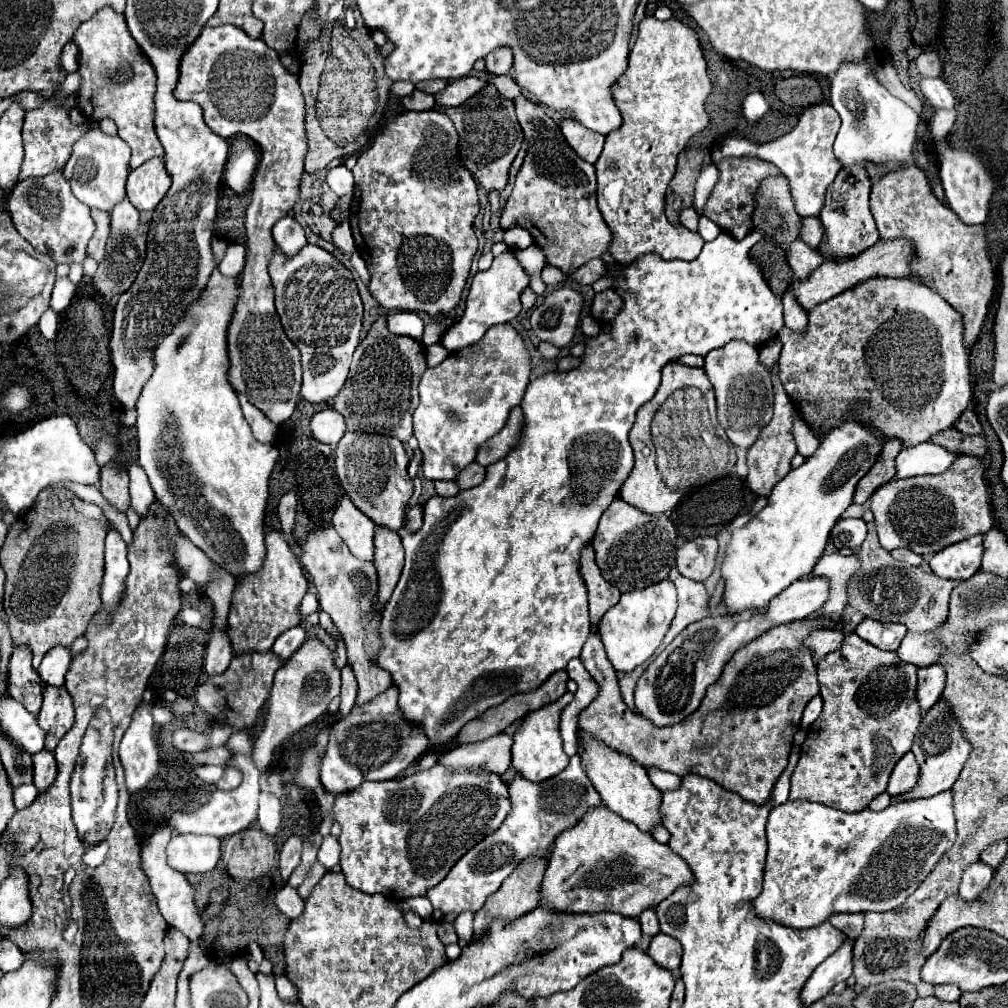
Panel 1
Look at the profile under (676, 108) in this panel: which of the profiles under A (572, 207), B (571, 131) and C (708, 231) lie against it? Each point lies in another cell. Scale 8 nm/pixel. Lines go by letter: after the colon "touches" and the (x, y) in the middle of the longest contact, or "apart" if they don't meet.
A: touches (600, 211)
B: touches (601, 150)
C: touches (701, 236)

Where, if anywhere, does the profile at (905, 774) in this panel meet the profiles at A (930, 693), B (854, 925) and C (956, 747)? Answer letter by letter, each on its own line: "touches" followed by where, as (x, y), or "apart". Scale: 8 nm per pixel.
A: apart
B: apart
C: touches (918, 775)

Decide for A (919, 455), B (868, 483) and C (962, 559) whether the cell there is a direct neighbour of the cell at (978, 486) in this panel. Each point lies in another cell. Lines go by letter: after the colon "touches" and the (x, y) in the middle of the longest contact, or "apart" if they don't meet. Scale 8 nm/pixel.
A: touches (924, 474)
B: touches (879, 487)
C: touches (955, 543)

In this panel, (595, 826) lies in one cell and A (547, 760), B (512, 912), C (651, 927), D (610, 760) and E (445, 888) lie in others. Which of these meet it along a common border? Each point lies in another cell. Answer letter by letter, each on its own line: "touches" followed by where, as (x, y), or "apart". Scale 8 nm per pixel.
A: apart
B: touches (542, 879)
C: touches (646, 909)
D: touches (624, 819)
E: touches (572, 826)

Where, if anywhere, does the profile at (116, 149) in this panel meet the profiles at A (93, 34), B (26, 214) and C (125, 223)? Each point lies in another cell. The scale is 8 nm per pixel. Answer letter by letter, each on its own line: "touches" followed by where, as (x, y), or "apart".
A: touches (128, 146)
B: touches (73, 192)
C: touches (116, 203)

